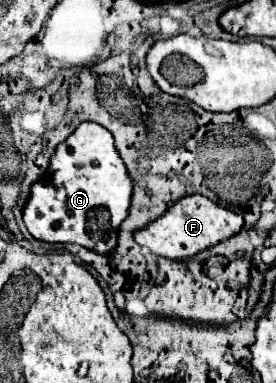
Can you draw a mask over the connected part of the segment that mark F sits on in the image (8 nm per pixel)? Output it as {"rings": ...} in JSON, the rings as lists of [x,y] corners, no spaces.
{"rings":[[[189,196],[189,198],[183,198],[181,202],[177,202],[177,206],[173,206],[173,210],[169,210],[169,214],[163,214],[161,218],[157,218],[157,222],[151,222],[149,226],[137,230],[135,240],[139,246],[149,248],[157,256],[163,256],[169,260],[187,260],[195,254],[215,246],[217,242],[223,242],[223,240],[235,236],[241,228],[243,228],[241,214],[225,210],[205,196]]]}

